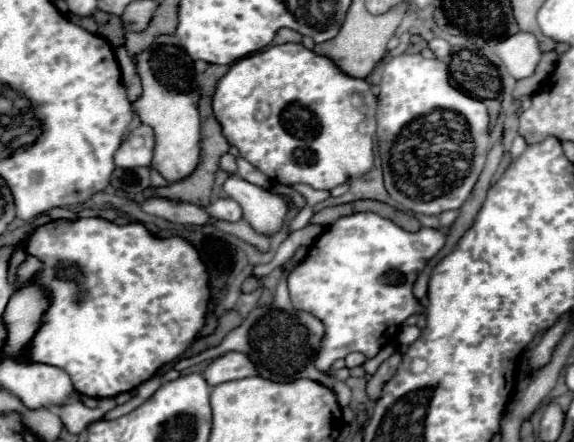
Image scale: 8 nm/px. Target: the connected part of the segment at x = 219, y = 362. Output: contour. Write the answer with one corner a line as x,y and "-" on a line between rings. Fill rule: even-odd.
225,353
219,359
215,359
203,373
205,381
209,385
219,385
225,381
233,381
233,379
243,379
243,377
251,377
257,375
257,369
253,365
253,361
249,359
249,355
245,353

